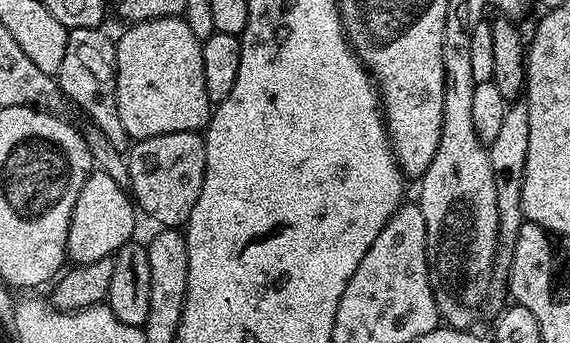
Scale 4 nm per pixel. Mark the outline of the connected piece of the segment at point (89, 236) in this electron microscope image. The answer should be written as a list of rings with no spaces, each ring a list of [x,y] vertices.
[[[103,170],[89,172],[78,198],[74,202],[74,210],[70,218],[68,231],[67,259],[79,266],[98,262],[102,258],[112,256],[123,244],[129,243],[136,232],[137,209],[134,200],[126,191],[125,185],[110,178]]]

